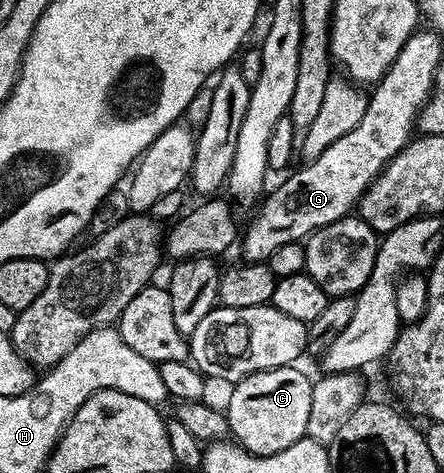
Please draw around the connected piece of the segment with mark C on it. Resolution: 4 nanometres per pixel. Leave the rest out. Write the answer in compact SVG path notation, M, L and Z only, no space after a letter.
M290 365L250 373L243 380L234 382L232 389L235 390L225 404L230 436L256 457L268 457L277 451L285 451L285 447L293 447L293 443L307 436L312 384L312 378L307 378L299 367Z

